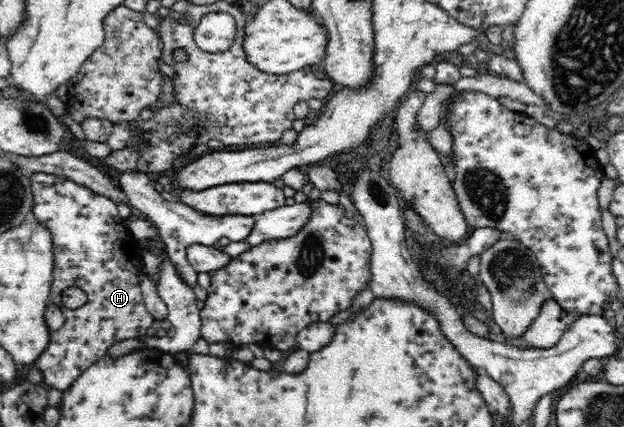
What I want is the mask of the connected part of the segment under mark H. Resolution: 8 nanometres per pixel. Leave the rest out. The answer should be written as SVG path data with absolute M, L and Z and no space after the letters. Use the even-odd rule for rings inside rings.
M43 172L30 174L33 193L32 217L49 229L53 241L54 265L50 302L57 305L65 315L65 324L56 331L50 331L47 348L32 363L33 374L46 388L65 392L78 376L89 366L107 355L116 342L127 338L143 338L154 316L147 310L142 297L141 280L143 271L142 246L132 235L127 223L119 215L118 205L97 193L53 174ZM77 287L87 293L86 303L77 309L69 309L61 302L62 292Z

